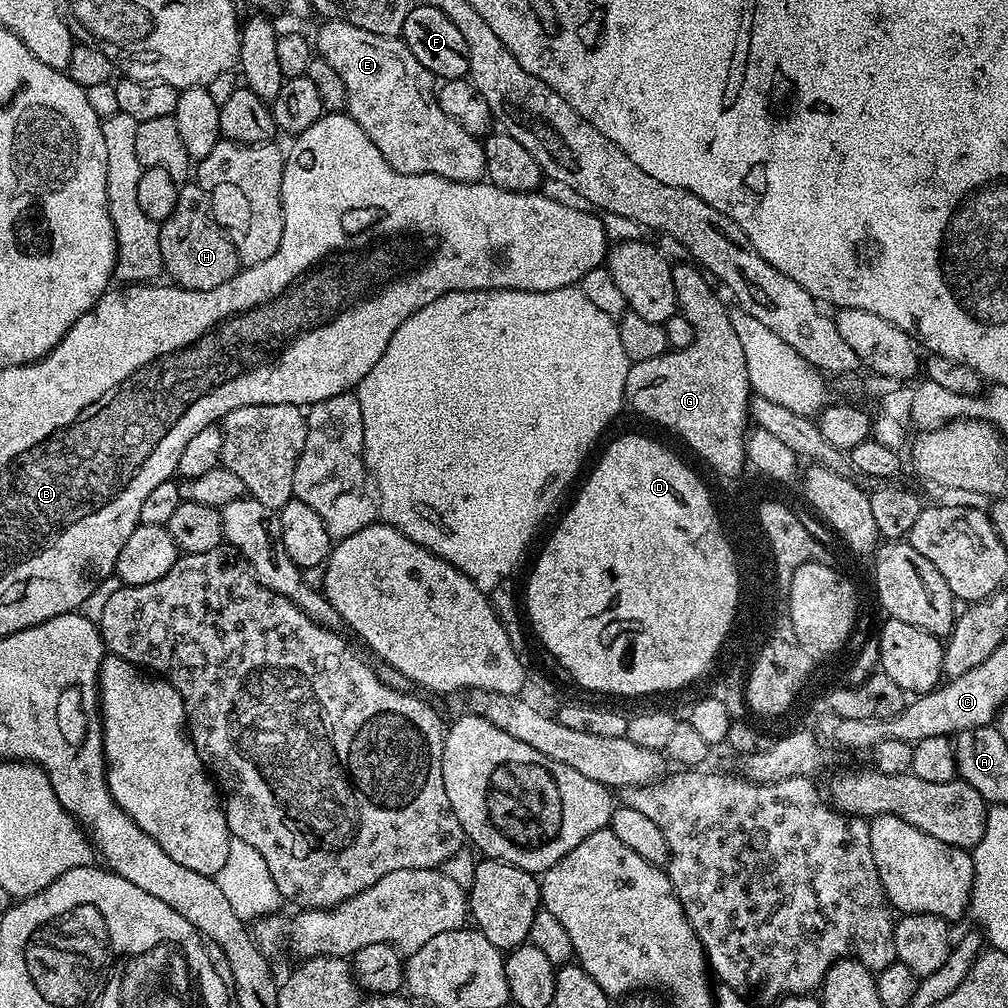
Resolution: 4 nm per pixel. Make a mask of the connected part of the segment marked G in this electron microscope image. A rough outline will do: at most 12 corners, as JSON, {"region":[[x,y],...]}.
{"region":[[672,264],[694,342],[624,373],[624,399],[712,472],[740,466],[754,384],[730,308]]}

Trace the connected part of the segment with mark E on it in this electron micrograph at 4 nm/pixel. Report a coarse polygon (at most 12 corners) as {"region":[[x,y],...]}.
{"region":[[324,20],[347,115],[402,174],[485,179],[483,143],[440,109],[395,36]]}

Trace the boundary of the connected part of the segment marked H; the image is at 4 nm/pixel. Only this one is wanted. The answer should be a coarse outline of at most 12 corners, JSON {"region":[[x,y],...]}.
{"region":[[195,182],[160,224],[164,272],[214,290],[242,267]]}

